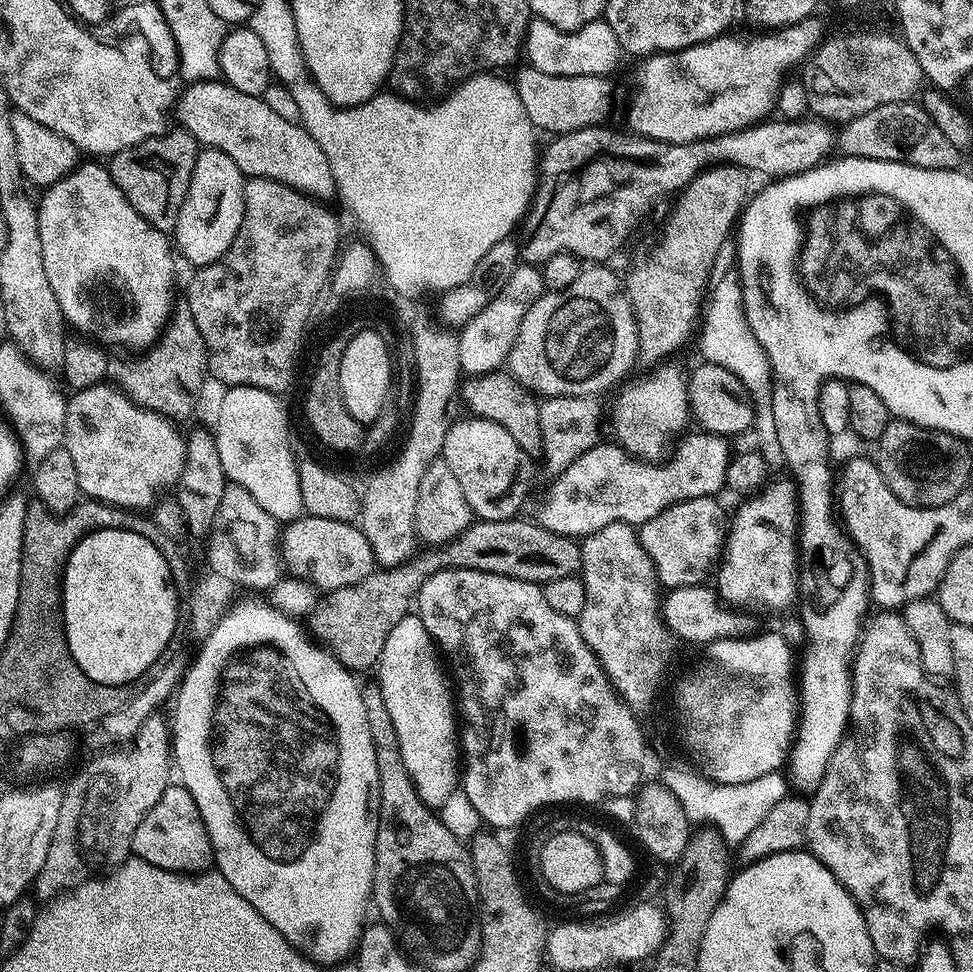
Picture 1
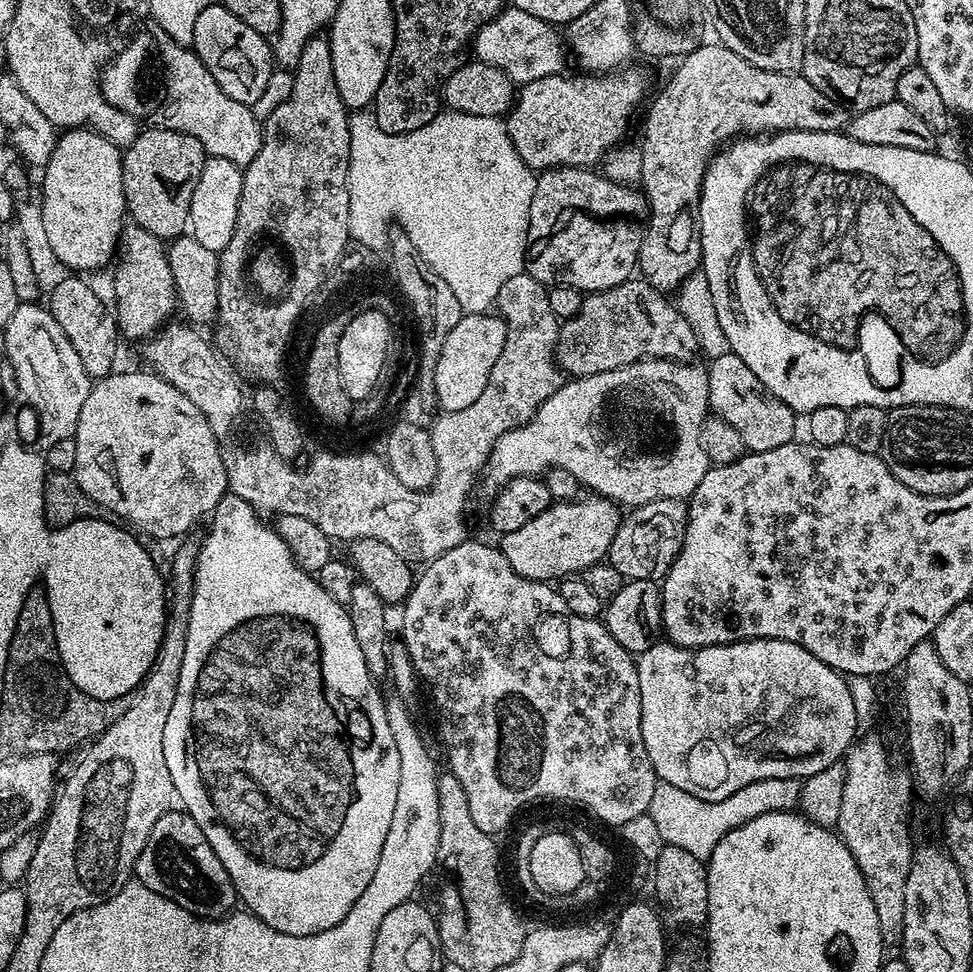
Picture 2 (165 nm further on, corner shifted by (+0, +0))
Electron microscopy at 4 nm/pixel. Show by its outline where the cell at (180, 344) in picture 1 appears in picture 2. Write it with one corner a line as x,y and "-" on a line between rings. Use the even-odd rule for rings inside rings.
135,222
125,223
124,229
120,232
115,264
116,277
112,280
112,292
116,295
116,308
114,304
116,327
121,337
129,336
132,340
141,339
140,341
143,341
165,327
166,322
173,319
172,311
175,313
178,308
176,283
174,282
174,274
170,274
170,262
168,261
165,241
150,234
150,230
138,226

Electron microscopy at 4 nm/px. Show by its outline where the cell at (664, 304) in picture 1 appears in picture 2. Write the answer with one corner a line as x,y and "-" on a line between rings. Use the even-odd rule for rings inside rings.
719,42
704,44
701,48
700,45
693,47
677,64
680,65
672,80
665,82
664,89
648,112
644,122
644,141
638,144
642,158
640,180
649,210
643,229
638,272
651,288
665,294
675,293
686,277
701,267
698,231
700,191
708,164
717,152
745,134
839,132
850,119
849,109
845,105
830,94
822,94
822,90
818,90
818,86
814,86
803,74
762,70

